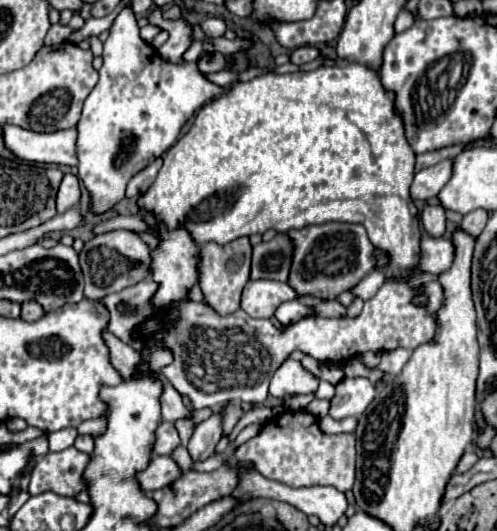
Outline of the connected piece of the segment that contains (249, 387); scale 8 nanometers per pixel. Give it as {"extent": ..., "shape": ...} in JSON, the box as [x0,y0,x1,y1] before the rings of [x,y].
{"extent":[162,275,442,409],"shape":[[[436,275],[426,285],[424,293],[428,295],[428,305],[416,307],[416,305],[412,305],[414,293],[410,291],[408,285],[386,281],[380,287],[380,291],[370,301],[364,303],[364,309],[362,309],[360,317],[356,317],[356,319],[350,319],[350,317],[324,319],[318,315],[310,315],[296,323],[286,325],[282,331],[280,331],[280,327],[274,327],[274,323],[270,319],[254,319],[242,309],[224,317],[224,315],[218,315],[214,309],[210,309],[206,303],[196,303],[196,301],[184,299],[182,303],[174,303],[174,307],[170,307],[170,311],[174,311],[174,323],[170,323],[170,327],[166,327],[166,331],[162,333],[162,345],[174,355],[172,363],[162,367],[162,375],[174,385],[174,389],[178,393],[188,395],[192,399],[192,407],[196,407],[196,409],[216,407],[218,403],[224,403],[224,401],[248,401],[248,403],[260,405],[268,397],[268,385],[270,385],[274,371],[296,349],[312,355],[314,359],[318,359],[322,363],[326,363],[326,361],[330,363],[330,361],[348,361],[354,355],[366,353],[366,351],[384,353],[384,351],[392,351],[398,347],[414,351],[414,347],[420,347],[422,343],[432,341],[434,331],[436,331],[434,315],[438,313],[438,307],[442,307],[442,285],[438,283]]]}

